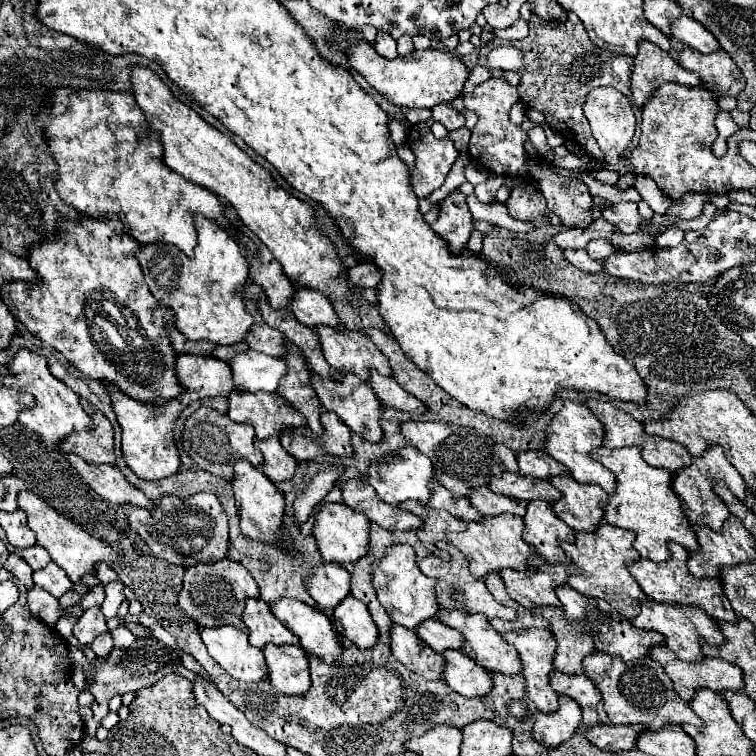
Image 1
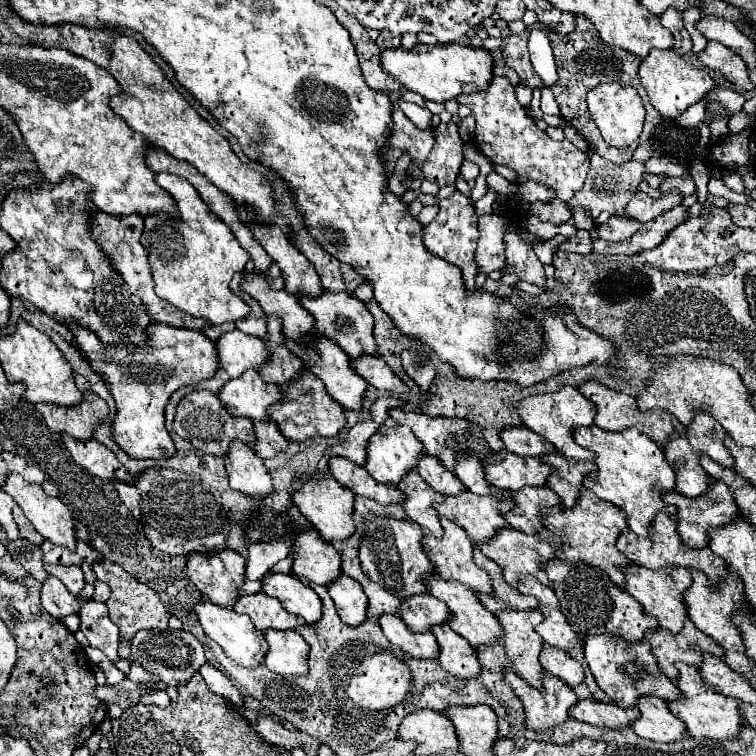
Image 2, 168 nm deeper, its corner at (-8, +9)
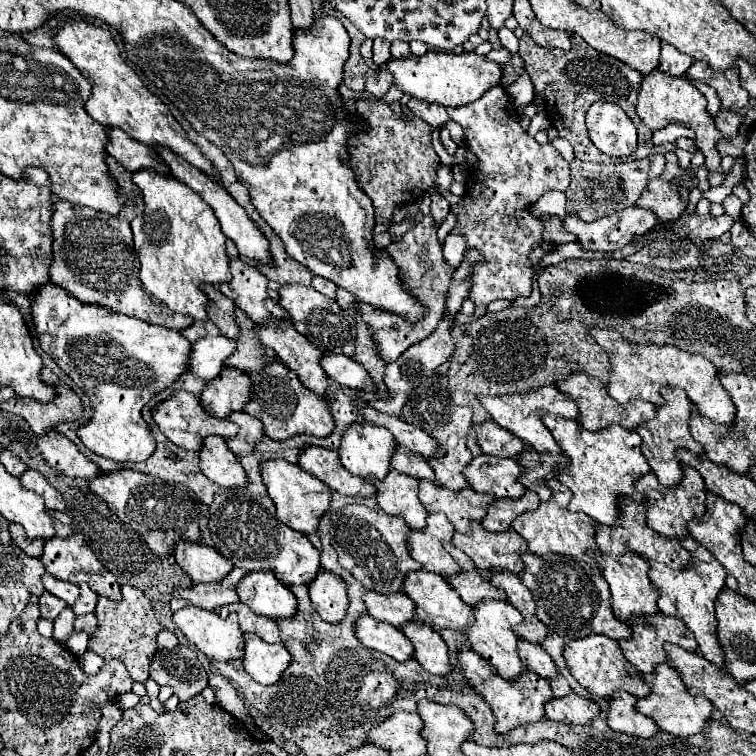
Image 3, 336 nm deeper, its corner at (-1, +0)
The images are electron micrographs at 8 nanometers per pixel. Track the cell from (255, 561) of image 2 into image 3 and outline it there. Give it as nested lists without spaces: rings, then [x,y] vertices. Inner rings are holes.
[[[234,567],[232,573],[228,577],[224,577],[220,583],[198,583],[198,585],[192,585],[190,589],[180,589],[176,595],[182,597],[182,599],[188,599],[192,605],[196,605],[200,609],[212,611],[216,607],[238,601],[236,585],[246,575],[248,575],[246,569],[236,569]]]

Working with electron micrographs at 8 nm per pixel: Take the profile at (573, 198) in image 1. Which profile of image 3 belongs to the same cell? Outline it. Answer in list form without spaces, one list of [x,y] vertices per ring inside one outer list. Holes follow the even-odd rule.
[[[500,85],[486,91],[474,103],[450,107],[448,115],[462,125],[468,149],[478,157],[478,169],[467,174],[467,190],[472,193],[466,193],[462,203],[452,207],[458,215],[452,233],[468,237],[468,247],[476,247],[484,257],[484,263],[474,265],[470,299],[476,305],[488,305],[496,299],[530,297],[532,267],[528,255],[538,245],[550,249],[550,243],[542,241],[542,223],[530,213],[530,207],[546,191],[568,189],[568,161],[562,159],[552,143],[538,145],[520,127],[514,103]]]

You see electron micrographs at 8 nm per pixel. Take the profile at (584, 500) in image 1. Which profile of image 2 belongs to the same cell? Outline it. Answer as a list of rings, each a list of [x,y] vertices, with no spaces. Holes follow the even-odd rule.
[[[547,454],[541,456],[543,462],[551,466],[551,478],[547,478],[547,486],[563,500],[567,508],[571,508],[577,500],[579,488],[583,484],[583,474],[591,472],[591,462],[577,462],[565,458],[563,454]]]

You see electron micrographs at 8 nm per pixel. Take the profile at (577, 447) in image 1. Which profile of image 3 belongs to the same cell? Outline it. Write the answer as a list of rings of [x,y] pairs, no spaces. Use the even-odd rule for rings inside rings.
[[[546,385],[546,387],[540,387],[534,393],[522,393],[522,395],[480,397],[480,403],[488,409],[488,413],[494,419],[494,423],[498,423],[500,427],[508,429],[510,433],[514,433],[516,437],[520,437],[530,447],[536,447],[540,453],[552,453],[552,455],[564,455],[564,451],[560,449],[560,445],[556,445],[552,433],[542,423],[542,415],[554,413],[554,415],[560,415],[560,417],[566,417],[566,419],[578,419],[578,407],[576,407],[576,403],[566,393],[558,391],[556,385]]]

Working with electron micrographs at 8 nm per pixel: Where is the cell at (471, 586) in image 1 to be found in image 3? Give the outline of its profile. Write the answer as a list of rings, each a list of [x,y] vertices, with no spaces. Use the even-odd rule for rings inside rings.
[[[444,513],[428,515],[426,527],[420,531],[410,531],[408,535],[408,551],[412,559],[420,561],[426,571],[438,573],[444,579],[448,575],[460,573],[460,565],[452,559],[452,555],[444,549],[444,543],[452,543],[454,529]]]

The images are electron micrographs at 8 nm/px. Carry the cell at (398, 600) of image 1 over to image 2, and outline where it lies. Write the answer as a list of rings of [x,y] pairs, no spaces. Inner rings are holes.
[[[367,514],[363,524],[365,530],[361,534],[361,544],[359,544],[359,562],[363,572],[373,582],[383,584],[387,592],[391,592],[401,600],[405,600],[407,596],[425,594],[427,588],[421,580],[433,570],[433,564],[429,562],[429,558],[421,548],[423,530],[419,528],[419,524],[411,520],[395,520],[387,516],[375,516],[375,514]]]

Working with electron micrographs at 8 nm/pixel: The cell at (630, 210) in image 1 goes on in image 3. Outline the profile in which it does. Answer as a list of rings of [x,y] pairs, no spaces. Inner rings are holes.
[[[652,179],[636,201],[636,207],[652,211],[658,221],[676,221],[684,213],[686,203],[680,199],[678,189],[674,189],[670,181]]]

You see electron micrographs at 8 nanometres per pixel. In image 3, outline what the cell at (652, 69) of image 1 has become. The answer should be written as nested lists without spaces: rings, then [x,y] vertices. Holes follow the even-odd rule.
[[[654,69],[650,75],[644,77],[640,93],[638,93],[638,105],[636,105],[638,117],[652,129],[662,129],[670,123],[682,123],[690,129],[696,131],[696,147],[702,149],[704,157],[706,157],[706,167],[712,173],[724,173],[724,169],[720,167],[722,157],[716,151],[716,141],[722,139],[722,133],[716,129],[714,119],[708,115],[706,111],[706,97],[690,85],[688,79],[684,77],[668,77],[666,73],[660,73],[658,69]]]

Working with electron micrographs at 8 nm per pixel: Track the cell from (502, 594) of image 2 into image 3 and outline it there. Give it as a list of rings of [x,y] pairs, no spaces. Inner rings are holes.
[[[444,545],[444,549],[448,549],[448,553],[462,565],[462,573],[450,577],[450,585],[458,591],[458,595],[462,597],[464,603],[468,603],[470,607],[478,605],[478,601],[484,599],[498,599],[498,601],[506,601],[504,591],[496,589],[488,579],[484,579],[480,575],[480,571],[474,567],[472,559],[466,557],[466,553],[460,553],[460,549],[452,547],[452,545]]]

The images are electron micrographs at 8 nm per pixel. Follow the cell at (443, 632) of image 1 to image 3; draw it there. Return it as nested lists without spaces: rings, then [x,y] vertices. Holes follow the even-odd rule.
[[[368,591],[364,595],[364,601],[366,601],[366,607],[368,607],[368,613],[374,619],[390,623],[394,627],[402,627],[404,623],[408,623],[408,621],[414,619],[416,605],[402,591],[390,593],[390,595],[378,595],[374,591]]]

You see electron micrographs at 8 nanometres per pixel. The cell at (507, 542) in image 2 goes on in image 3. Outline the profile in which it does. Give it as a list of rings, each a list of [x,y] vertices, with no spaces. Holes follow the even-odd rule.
[[[472,523],[470,535],[456,533],[452,545],[462,549],[486,579],[490,579],[492,571],[500,569],[522,577],[522,553],[530,553],[528,545],[514,529],[506,533],[490,533],[480,523]]]

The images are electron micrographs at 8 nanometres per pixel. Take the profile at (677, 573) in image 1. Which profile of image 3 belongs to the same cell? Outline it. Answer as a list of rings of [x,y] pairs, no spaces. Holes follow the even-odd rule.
[[[624,499],[622,503],[622,517],[616,527],[608,525],[596,525],[596,543],[600,545],[600,551],[606,555],[624,555],[624,553],[636,553],[646,557],[648,561],[666,563],[674,569],[686,569],[686,565],[692,563],[690,553],[680,545],[678,539],[666,539],[660,537],[656,531],[652,531],[646,523],[646,509],[642,503],[634,503],[630,499]]]

